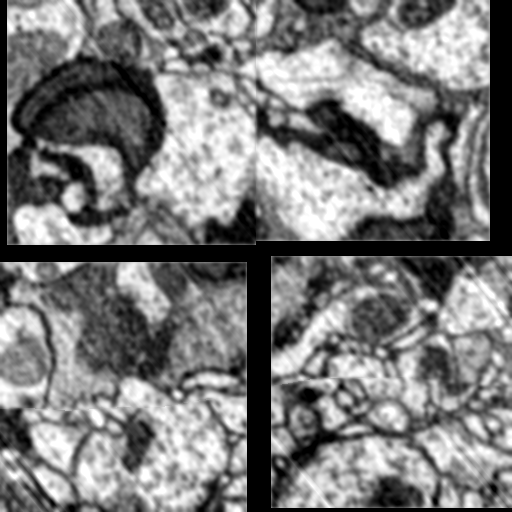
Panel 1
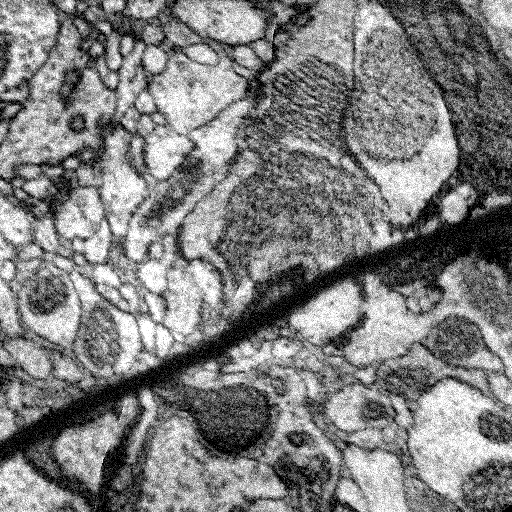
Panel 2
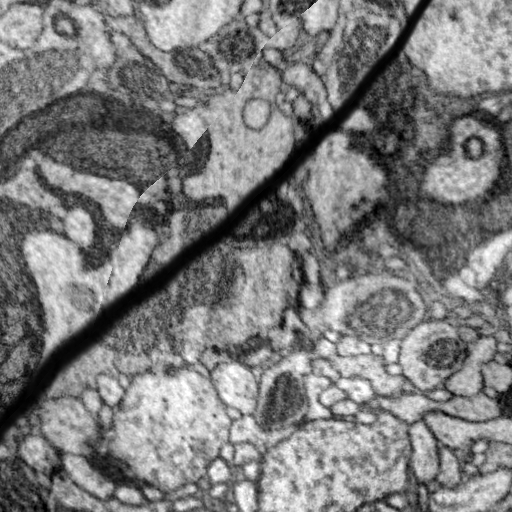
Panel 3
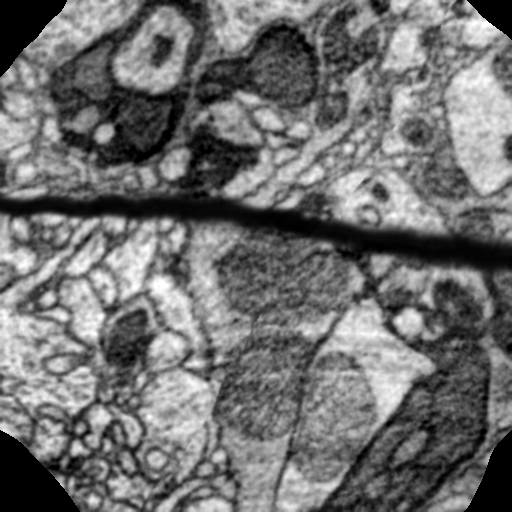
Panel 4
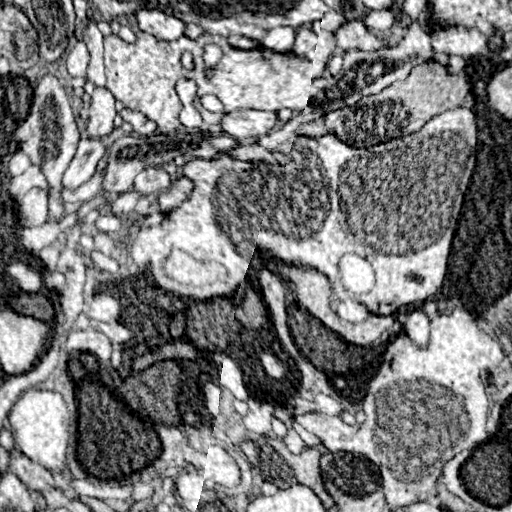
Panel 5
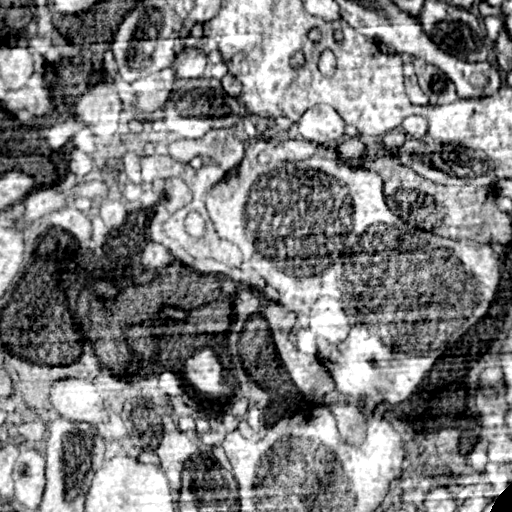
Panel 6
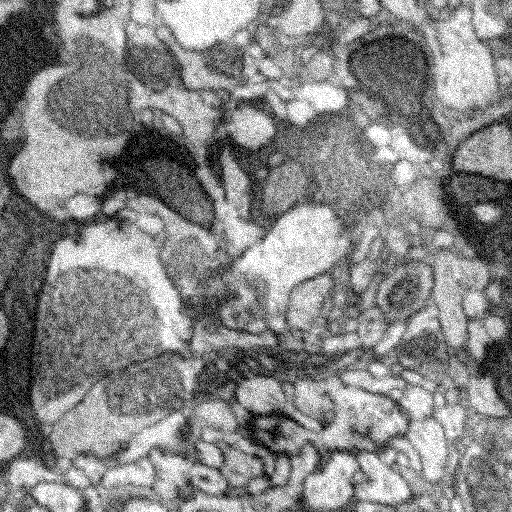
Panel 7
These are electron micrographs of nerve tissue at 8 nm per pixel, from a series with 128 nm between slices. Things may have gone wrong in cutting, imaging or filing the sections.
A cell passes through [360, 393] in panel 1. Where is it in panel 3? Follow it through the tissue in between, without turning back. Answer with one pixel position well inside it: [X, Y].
[322, 366]

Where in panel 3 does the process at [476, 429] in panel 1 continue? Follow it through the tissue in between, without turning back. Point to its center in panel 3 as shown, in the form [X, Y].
[440, 395]

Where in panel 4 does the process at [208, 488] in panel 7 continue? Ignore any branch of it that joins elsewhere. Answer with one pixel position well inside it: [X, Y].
[125, 460]

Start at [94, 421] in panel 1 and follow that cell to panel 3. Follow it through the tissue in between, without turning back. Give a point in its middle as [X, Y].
[93, 400]

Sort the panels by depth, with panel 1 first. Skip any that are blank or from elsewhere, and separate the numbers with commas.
1, 3, 4, 2, 7, 5, 6

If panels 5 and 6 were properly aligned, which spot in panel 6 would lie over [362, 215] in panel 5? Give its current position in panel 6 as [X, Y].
[363, 285]

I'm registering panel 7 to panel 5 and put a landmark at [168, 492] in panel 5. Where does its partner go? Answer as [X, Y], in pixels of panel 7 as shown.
[344, 14]

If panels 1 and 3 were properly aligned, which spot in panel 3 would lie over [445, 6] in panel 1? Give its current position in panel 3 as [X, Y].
[478, 15]

